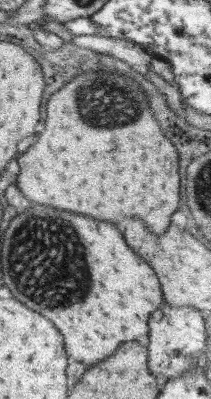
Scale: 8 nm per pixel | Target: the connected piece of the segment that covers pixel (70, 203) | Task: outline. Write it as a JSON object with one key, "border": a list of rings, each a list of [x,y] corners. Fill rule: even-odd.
{"border":[[[116,68],[86,72],[66,82],[48,101],[46,127],[38,135],[38,141],[18,159],[18,189],[34,203],[64,211],[78,211],[80,215],[106,219],[110,223],[120,223],[124,217],[137,216],[152,233],[162,235],[180,201],[178,151],[160,131],[160,124],[154,118],[157,114],[151,110],[151,102],[147,98],[132,78],[124,76]]]}

